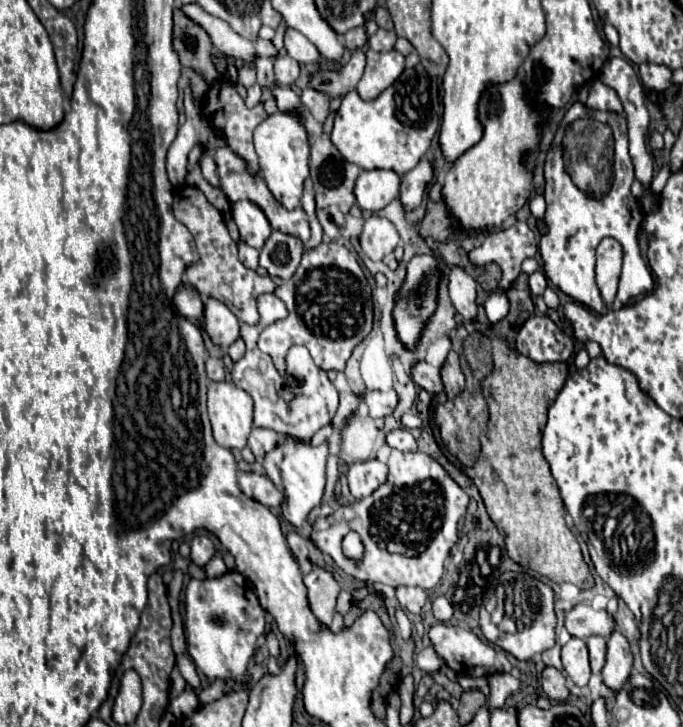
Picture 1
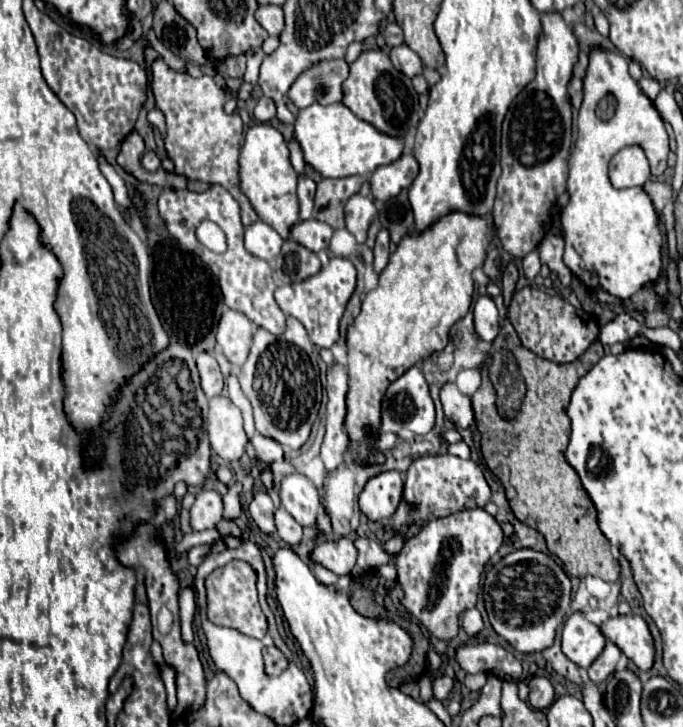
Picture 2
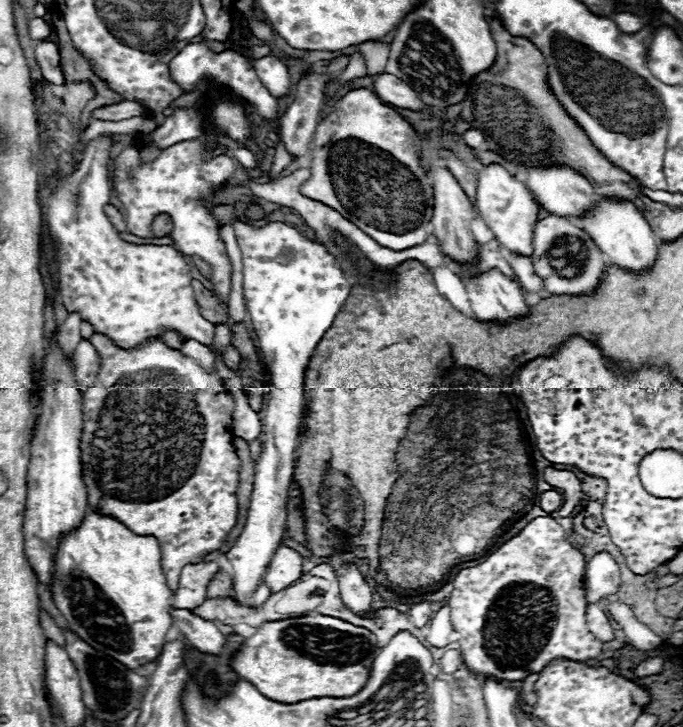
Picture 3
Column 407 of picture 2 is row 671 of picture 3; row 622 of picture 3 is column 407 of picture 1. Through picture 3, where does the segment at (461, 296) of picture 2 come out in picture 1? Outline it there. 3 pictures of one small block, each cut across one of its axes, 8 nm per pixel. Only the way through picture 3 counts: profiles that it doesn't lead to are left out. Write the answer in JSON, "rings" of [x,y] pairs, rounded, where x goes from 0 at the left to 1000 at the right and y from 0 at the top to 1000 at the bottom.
{"rings":[[[612,349],[594,363],[594,382],[580,402],[580,415],[577,415],[577,451],[583,459],[583,468],[592,473],[597,481],[609,481],[618,454],[624,443],[633,437],[638,429],[638,415],[641,415],[641,388],[644,388],[644,369],[641,369],[641,352],[624,352]]]}

